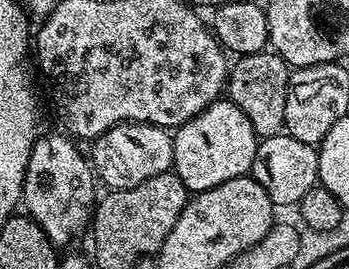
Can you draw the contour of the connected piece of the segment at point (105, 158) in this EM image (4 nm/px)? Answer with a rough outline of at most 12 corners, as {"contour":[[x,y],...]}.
{"contour":[[119,124],[93,140],[89,163],[108,189],[173,168],[173,136]]}

